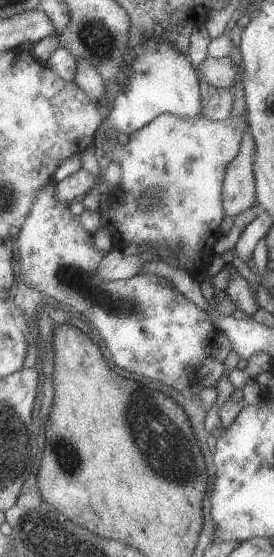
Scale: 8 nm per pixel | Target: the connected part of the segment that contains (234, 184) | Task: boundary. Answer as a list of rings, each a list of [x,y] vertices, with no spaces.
[[[244,131],[239,150],[227,165],[221,187],[221,204],[224,215],[235,218],[248,207],[255,205],[255,181],[252,169],[255,145],[252,136]]]

